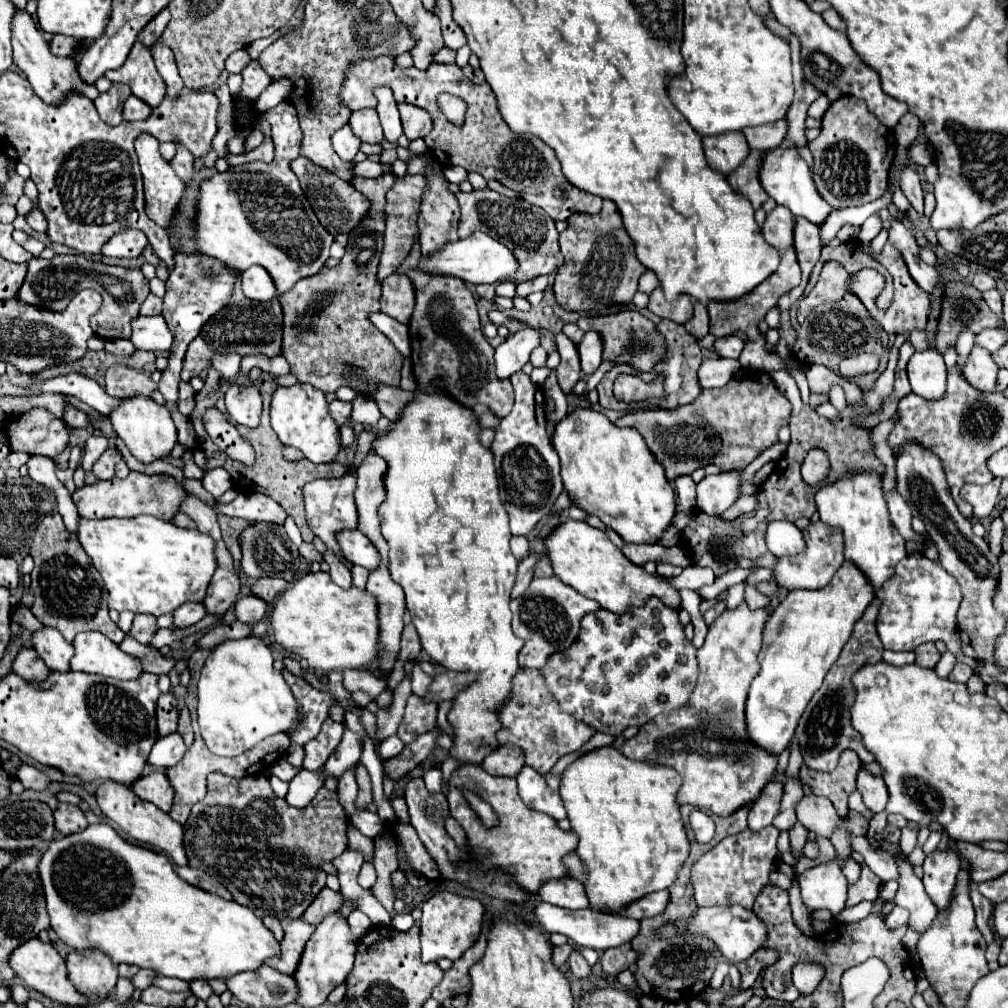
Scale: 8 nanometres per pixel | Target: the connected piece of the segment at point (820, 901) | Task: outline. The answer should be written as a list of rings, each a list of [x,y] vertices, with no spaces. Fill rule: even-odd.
[[[829,860],[813,866],[797,876],[801,900],[809,910],[827,908],[831,914],[839,914],[847,900],[847,878],[843,876],[839,862]]]

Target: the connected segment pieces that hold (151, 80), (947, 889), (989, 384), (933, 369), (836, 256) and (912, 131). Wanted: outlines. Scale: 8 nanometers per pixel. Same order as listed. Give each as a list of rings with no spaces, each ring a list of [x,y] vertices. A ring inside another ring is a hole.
[[[141,42],[131,48],[131,54],[121,68],[117,68],[115,72],[107,72],[105,76],[111,82],[127,84],[137,98],[141,98],[153,108],[159,106],[165,96],[165,82],[155,70],[151,50]]]
[[[935,850],[923,862],[923,884],[927,896],[937,910],[949,906],[957,884],[957,872],[961,868],[959,854],[955,850]]]
[[[973,346],[963,376],[967,382],[971,382],[971,386],[975,386],[975,390],[983,390],[983,392],[995,392],[997,390],[997,372],[999,368],[995,366],[991,354],[979,346]]]
[[[929,348],[925,352],[915,352],[907,362],[907,376],[915,394],[923,398],[941,398],[945,394],[947,370],[943,356]]]
[[[849,240],[849,242],[841,242],[841,246],[837,248],[831,248],[831,246],[825,246],[821,250],[821,260],[817,262],[815,270],[821,270],[821,266],[827,262],[827,260],[837,260],[847,272],[859,272],[863,268],[877,268],[881,270],[883,266],[879,266],[877,260],[873,260],[869,254],[865,254],[857,240]]]
[[[905,114],[895,126],[895,138],[901,146],[909,148],[917,138],[917,134],[919,134],[919,118],[915,118],[915,114]]]

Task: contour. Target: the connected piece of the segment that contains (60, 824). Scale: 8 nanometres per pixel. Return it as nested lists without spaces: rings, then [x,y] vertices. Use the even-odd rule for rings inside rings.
[[[59,802],[57,810],[53,814],[55,814],[55,828],[63,836],[81,832],[87,826],[87,818],[85,818],[85,814],[83,814],[83,810],[79,806]]]

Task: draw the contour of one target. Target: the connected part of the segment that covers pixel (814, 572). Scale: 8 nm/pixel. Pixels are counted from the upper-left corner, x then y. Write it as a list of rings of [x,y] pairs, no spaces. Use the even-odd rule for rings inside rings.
[[[817,522],[817,524],[809,524],[809,528],[803,530],[803,534],[805,534],[805,542],[807,542],[805,554],[783,556],[783,558],[779,558],[777,566],[773,568],[777,584],[781,584],[789,590],[823,588],[833,578],[833,574],[839,570],[839,564],[843,564],[843,538],[841,538],[839,530],[829,530],[823,522]]]

